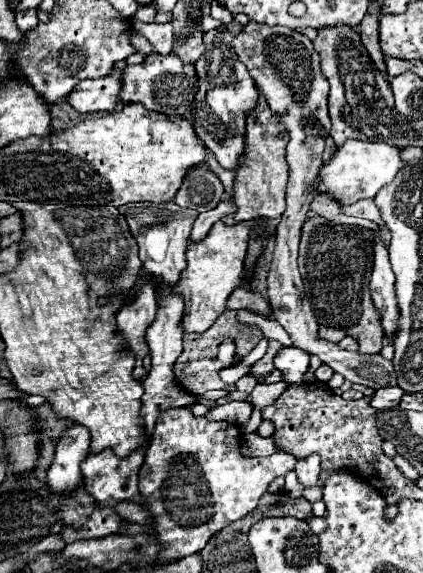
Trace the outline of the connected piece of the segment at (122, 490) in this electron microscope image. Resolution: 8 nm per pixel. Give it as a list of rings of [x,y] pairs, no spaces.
[[[111,449],[103,451],[103,453],[97,453],[97,455],[89,455],[83,465],[81,465],[81,471],[83,471],[83,483],[85,483],[85,489],[87,493],[95,499],[95,505],[99,507],[115,507],[119,501],[133,501],[133,503],[143,503],[143,497],[137,489],[137,473],[143,465],[143,457],[145,457],[145,449],[137,449],[135,453],[131,453],[129,457],[121,459],[117,457]]]

